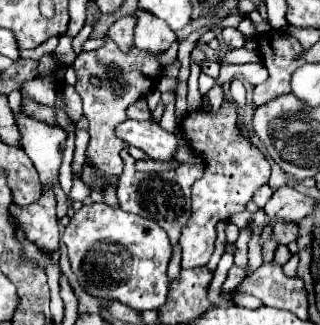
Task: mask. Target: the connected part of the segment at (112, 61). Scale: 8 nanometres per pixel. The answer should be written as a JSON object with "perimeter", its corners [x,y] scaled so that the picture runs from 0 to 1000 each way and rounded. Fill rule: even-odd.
{"perimeter":[[[331,123],[331,135],[313,154],[256,160],[225,197],[238,240],[244,240],[238,283],[256,302],[263,357],[281,375],[281,394],[275,394],[281,437],[275,437],[275,462],[269,462],[269,492],[275,492],[275,511],[313,535],[313,554],[319,554],[313,585],[319,585],[325,609],[344,609],[350,585],[363,591],[363,554],[381,535],[375,462],[388,455],[388,437],[375,437],[375,425],[363,425],[363,412],[350,412],[350,388],[363,388],[363,375],[394,369],[394,332],[406,320],[450,302],[463,283],[475,283],[488,271],[494,246],[513,228],[513,203],[553,178],[556,145],[559,129],[550,126],[513,166],[475,172],[475,166],[450,166],[450,154],[425,154],[425,148],[400,166],[388,166],[350,123]],[[288,228],[319,246],[319,265],[294,271],[281,258]]]}

